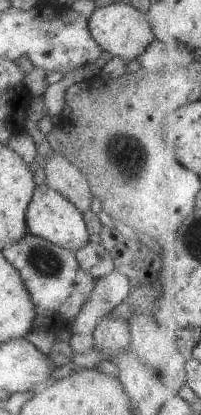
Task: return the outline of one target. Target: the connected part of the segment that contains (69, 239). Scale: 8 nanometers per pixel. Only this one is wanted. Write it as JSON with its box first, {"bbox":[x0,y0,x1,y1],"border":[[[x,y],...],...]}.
{"bbox":[25,184,87,253],"border":[[[46,184],[37,185],[33,189],[29,204],[25,209],[25,224],[27,232],[39,238],[52,242],[55,246],[74,253],[87,243],[87,228],[83,215],[66,198],[57,194]]]}

